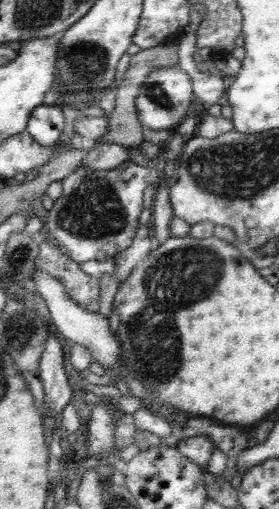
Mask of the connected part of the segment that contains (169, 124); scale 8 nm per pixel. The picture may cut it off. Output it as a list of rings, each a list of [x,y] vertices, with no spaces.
[[[178,66],[155,69],[142,82],[136,97],[136,108],[139,121],[153,131],[174,131],[191,112],[191,102],[195,97],[192,91],[192,80]]]

